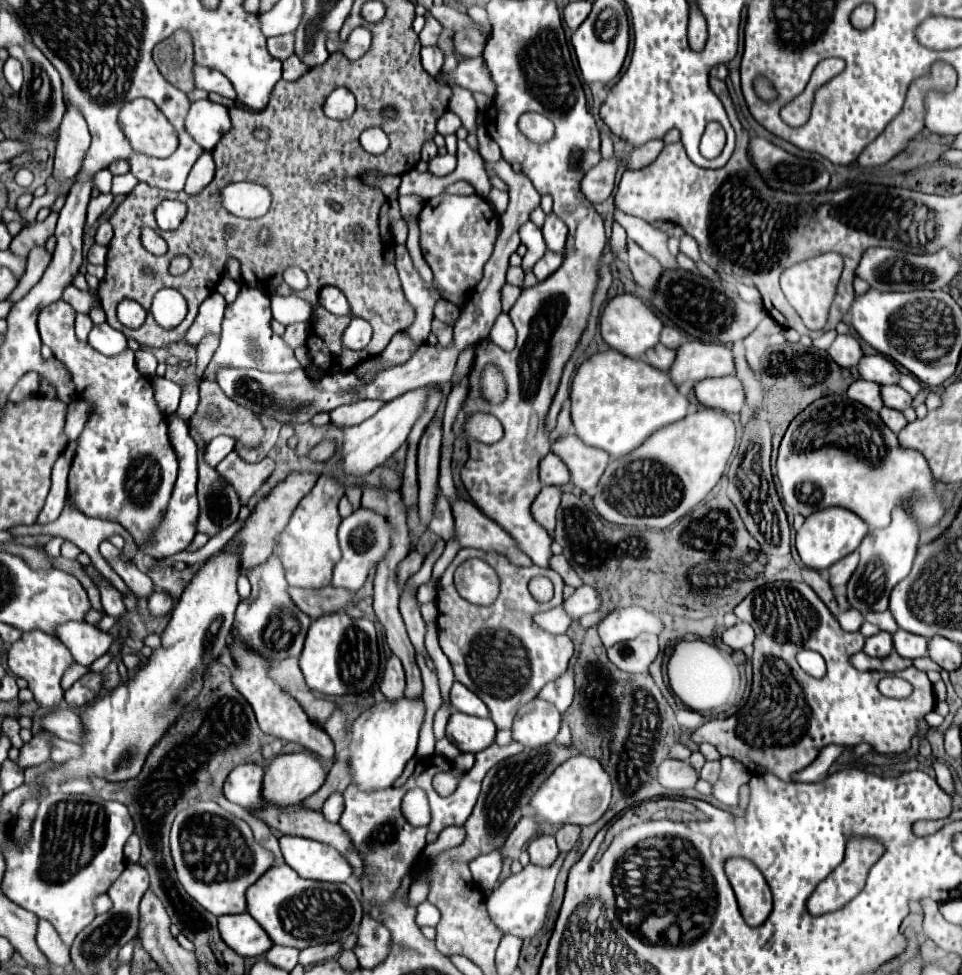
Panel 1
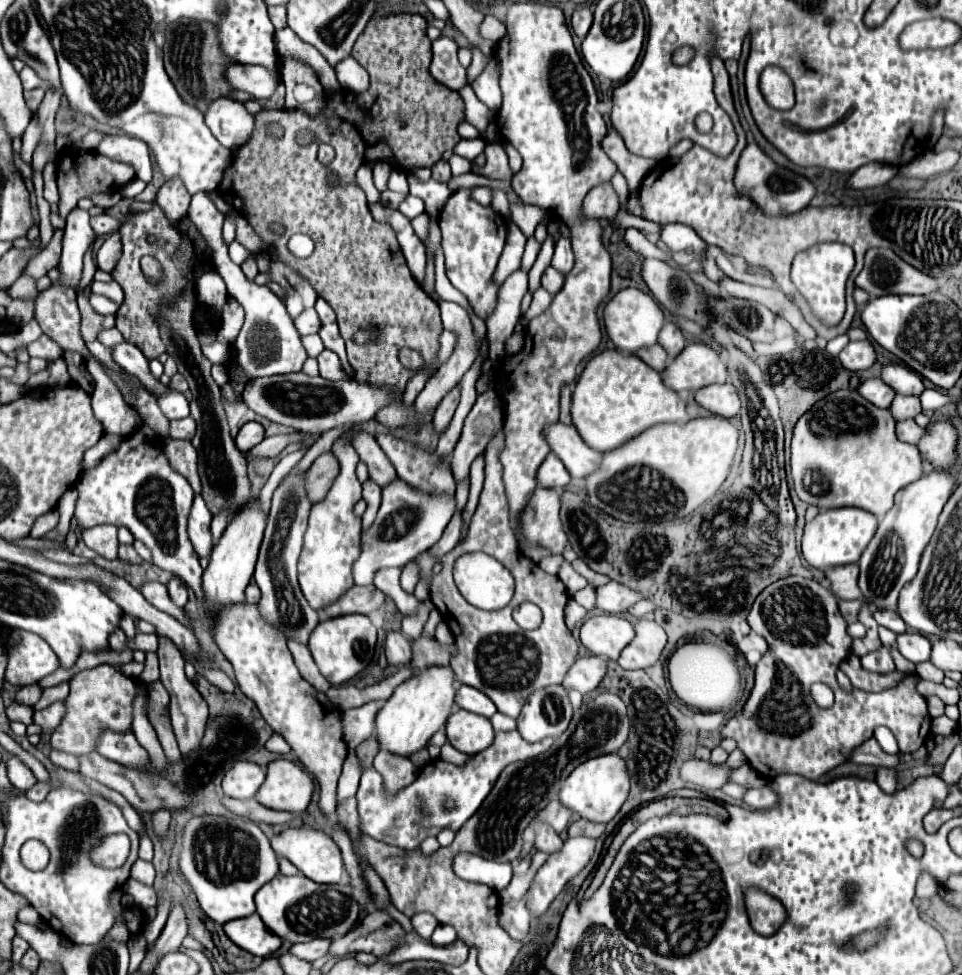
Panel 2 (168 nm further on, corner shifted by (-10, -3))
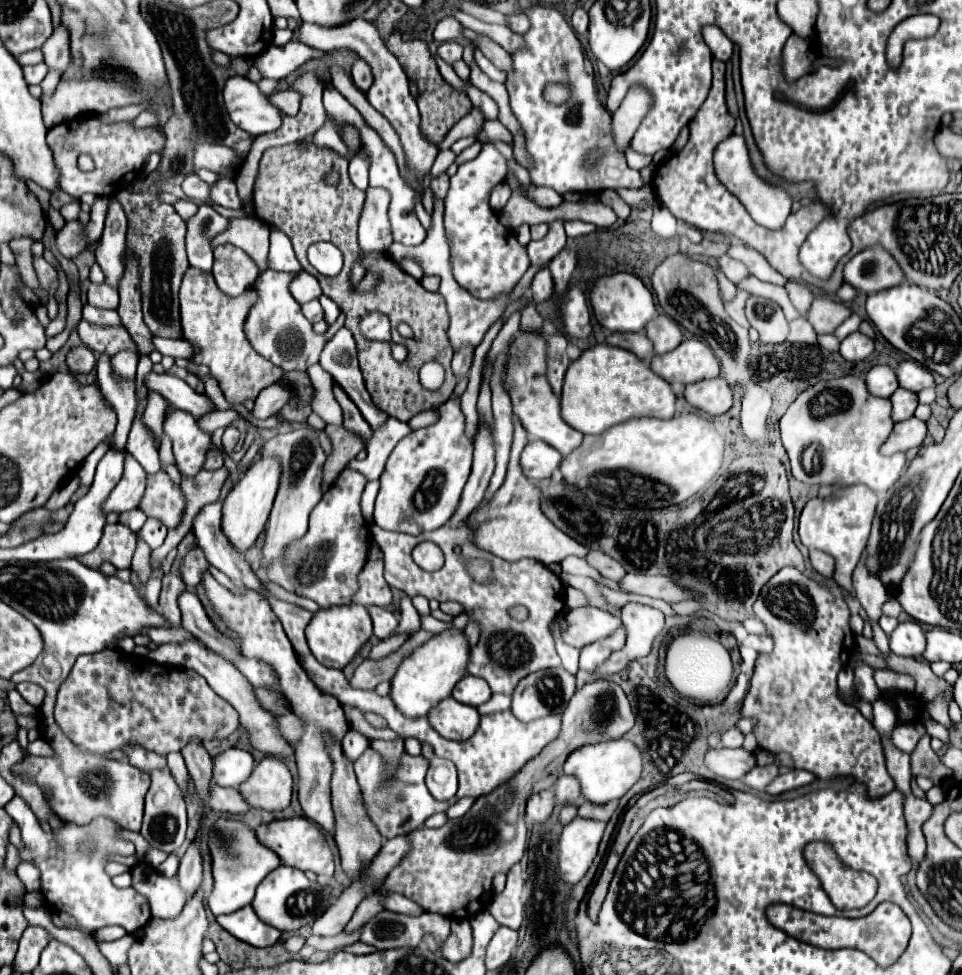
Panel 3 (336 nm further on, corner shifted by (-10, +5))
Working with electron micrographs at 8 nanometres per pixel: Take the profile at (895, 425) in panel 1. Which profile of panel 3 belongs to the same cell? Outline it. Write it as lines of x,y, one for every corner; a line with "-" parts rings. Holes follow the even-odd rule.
908,418
904,422
894,424
892,434
888,436
886,444
882,444
882,454
908,452
910,448
922,446
924,438
926,438
926,424
918,418

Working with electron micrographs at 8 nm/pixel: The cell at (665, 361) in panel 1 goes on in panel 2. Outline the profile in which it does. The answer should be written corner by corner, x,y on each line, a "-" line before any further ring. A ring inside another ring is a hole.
654,344
654,346
648,346
648,348
640,348
636,356
642,358
648,366
652,366
656,372
662,372
668,366
668,354
660,344

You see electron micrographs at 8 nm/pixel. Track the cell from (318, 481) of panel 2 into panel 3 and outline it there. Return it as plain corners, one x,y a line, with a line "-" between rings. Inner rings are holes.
328,424
324,428
324,432
328,434
328,438
332,440
334,444
334,452
328,456
326,464
324,464
324,482
332,484
336,480
336,476
346,468
346,464
356,458
356,454
360,450
364,450
364,440
354,434
354,432
348,432
344,426
338,428
334,424

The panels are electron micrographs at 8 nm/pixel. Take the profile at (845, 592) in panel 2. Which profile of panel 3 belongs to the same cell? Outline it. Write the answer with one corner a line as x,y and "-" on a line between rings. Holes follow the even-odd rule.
810,550
810,564
816,572
820,572
824,576
834,574
834,560
832,560
832,556
824,554
822,550

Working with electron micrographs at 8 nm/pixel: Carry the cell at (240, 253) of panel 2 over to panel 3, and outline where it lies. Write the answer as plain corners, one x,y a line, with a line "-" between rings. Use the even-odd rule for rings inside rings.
200,204
198,212
186,220
186,250
188,262
200,270
212,270
212,238
224,232
228,220
220,216
210,204

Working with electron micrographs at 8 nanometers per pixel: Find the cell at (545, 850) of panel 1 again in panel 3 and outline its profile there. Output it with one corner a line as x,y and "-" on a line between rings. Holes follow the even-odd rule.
542,790
530,796
530,802
526,804
526,816
530,818
530,822
544,822
550,818
552,808
554,808
554,792

